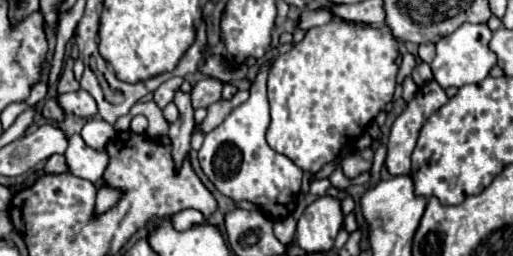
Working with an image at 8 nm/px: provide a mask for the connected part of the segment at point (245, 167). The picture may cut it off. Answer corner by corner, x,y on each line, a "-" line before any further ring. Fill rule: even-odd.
265,61
259,67
259,73
251,85
251,97
239,105
237,109
231,111
231,115
213,131
209,131
205,135
203,147
199,149
199,163
203,173
209,177
209,181
227,197
231,197
235,203
241,201
249,201
253,205
257,205
265,217
269,217
271,221
279,221
285,219
287,215
291,215
295,211
295,203
297,203
297,195
301,191
301,181
303,181
303,169
297,167
287,155
281,155
277,151
273,151
267,143
267,129
271,123
269,117
269,101
267,101
267,75
271,69
273,61

